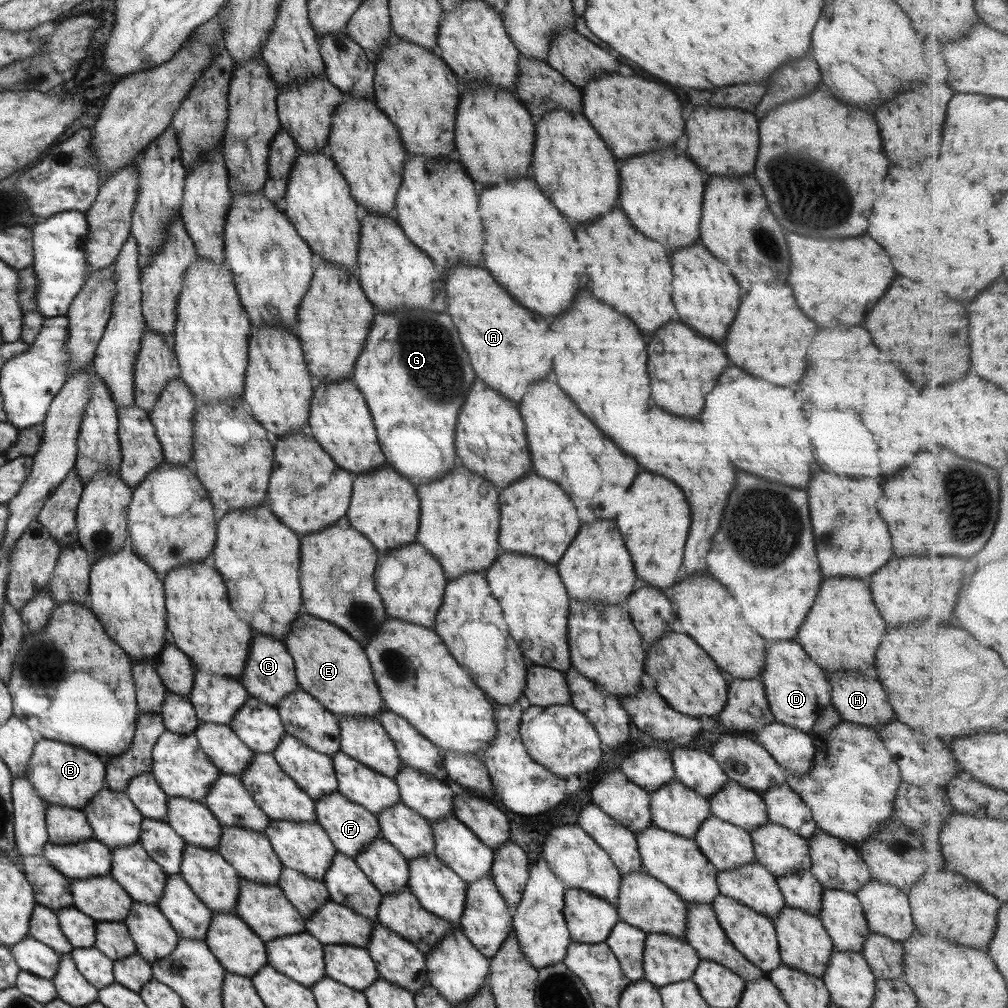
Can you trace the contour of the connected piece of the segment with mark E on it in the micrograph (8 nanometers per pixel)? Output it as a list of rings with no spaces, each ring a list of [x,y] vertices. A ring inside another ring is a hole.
[[[301,611],[283,644],[293,659],[298,689],[315,698],[337,719],[350,716],[377,718],[383,702],[360,643],[341,629]]]

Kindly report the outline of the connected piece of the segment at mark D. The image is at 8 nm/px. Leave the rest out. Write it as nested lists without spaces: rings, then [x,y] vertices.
[[[794,641],[766,643],[764,667],[757,679],[763,686],[774,720],[801,732],[809,734],[820,711],[830,704],[830,686],[825,672]]]

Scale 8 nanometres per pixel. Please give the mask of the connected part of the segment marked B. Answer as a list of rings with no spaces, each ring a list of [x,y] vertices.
[[[42,738],[34,744],[25,777],[41,800],[81,811],[91,798],[105,787],[104,763],[104,759],[79,747]]]

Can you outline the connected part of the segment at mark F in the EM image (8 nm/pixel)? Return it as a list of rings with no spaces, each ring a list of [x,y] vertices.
[[[337,791],[314,801],[316,824],[325,831],[334,849],[343,856],[354,859],[366,846],[369,846],[379,834],[376,816],[362,806],[347,800]]]

